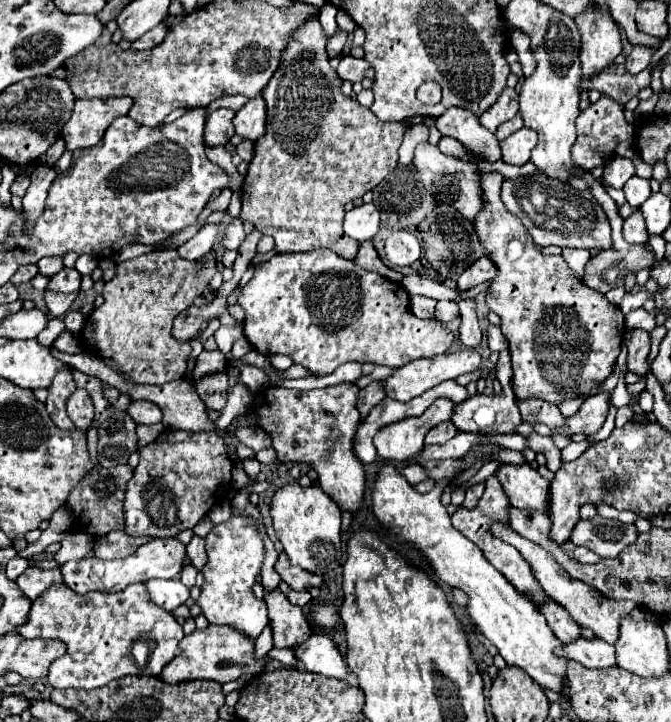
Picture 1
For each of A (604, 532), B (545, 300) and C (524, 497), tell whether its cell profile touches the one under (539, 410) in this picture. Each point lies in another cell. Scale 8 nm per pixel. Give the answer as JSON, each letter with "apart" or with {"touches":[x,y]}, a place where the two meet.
{"A":"apart","B":{"touches":[539,398]},"C":"apart"}

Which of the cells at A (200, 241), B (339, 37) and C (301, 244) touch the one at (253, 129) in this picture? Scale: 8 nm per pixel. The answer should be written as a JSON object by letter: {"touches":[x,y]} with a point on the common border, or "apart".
{"A":"apart","B":"apart","C":{"touches":[266,117]}}

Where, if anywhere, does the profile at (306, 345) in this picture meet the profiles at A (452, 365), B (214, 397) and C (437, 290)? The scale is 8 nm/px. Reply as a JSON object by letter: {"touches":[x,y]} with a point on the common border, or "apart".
{"A":{"touches":[421,358]},"B":"apart","C":{"touches":[403,288]}}

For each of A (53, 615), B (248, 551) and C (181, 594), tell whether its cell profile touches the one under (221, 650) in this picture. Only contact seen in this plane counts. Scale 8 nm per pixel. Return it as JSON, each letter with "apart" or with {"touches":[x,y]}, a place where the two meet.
{"A":{"touches":[173,658]},"B":{"touches":[235,628]},"C":"apart"}

